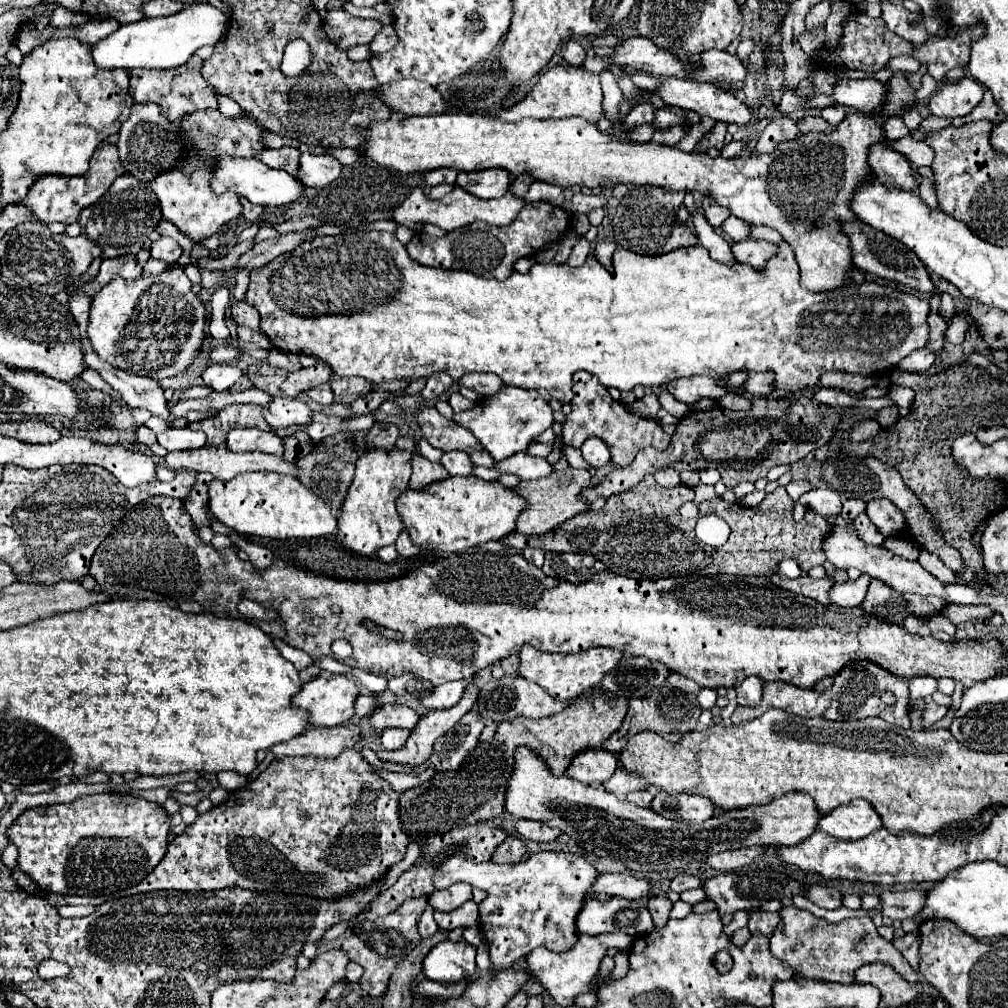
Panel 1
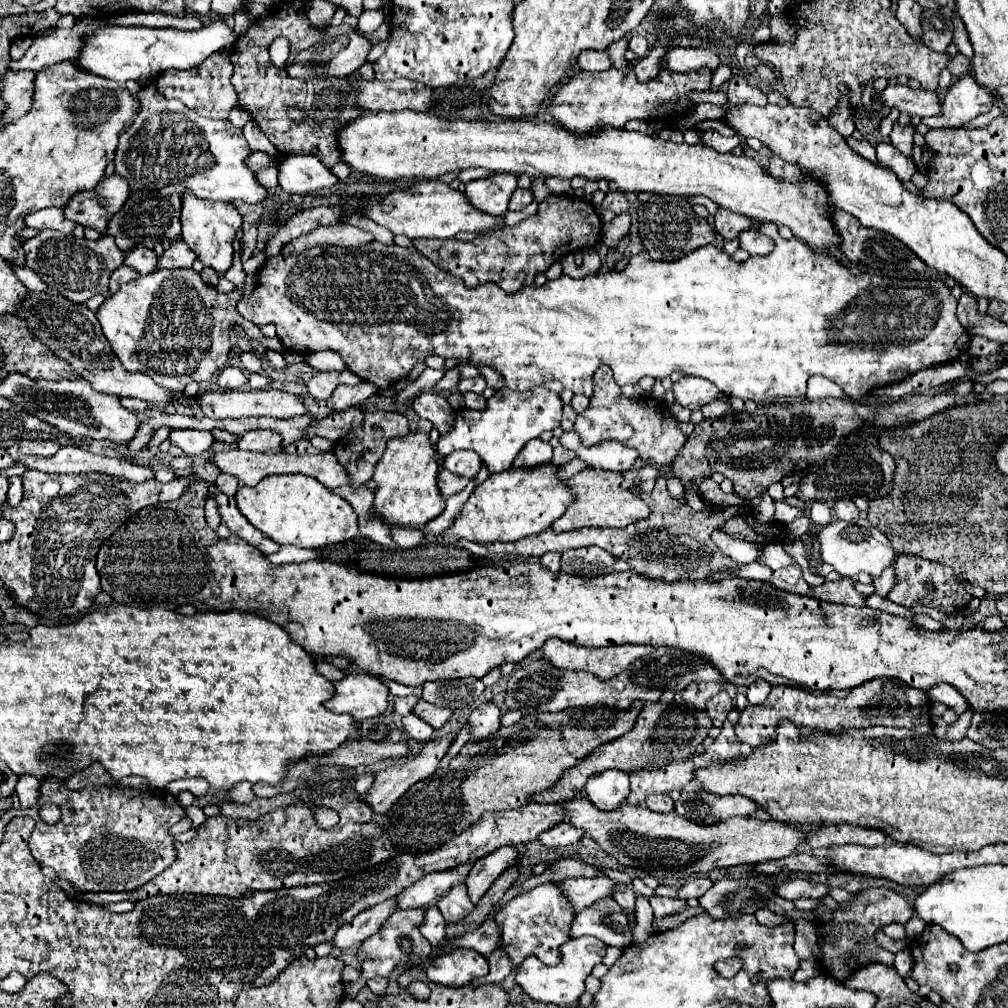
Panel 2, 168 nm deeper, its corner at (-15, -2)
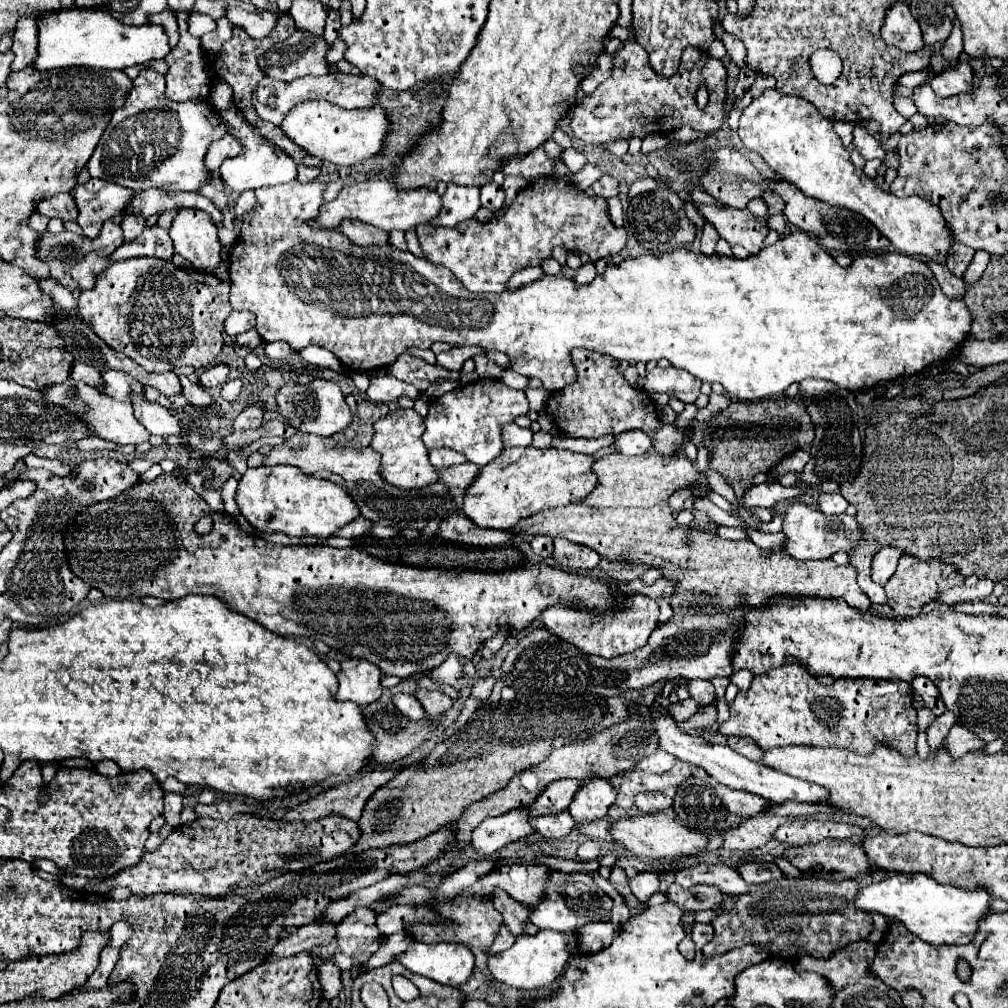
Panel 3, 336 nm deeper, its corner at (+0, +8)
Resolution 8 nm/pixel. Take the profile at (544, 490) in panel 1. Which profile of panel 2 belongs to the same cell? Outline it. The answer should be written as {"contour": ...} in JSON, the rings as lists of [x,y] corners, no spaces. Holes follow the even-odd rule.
{"contour":[[[588,468],[588,470],[582,470],[578,472],[576,476],[572,476],[570,480],[566,480],[566,484],[574,490],[576,494],[576,502],[568,506],[568,512],[556,520],[552,524],[552,530],[554,532],[566,532],[566,530],[580,530],[580,528],[624,528],[624,526],[630,526],[642,518],[648,518],[650,516],[650,508],[648,504],[644,504],[644,500],[634,494],[630,488],[628,490],[622,490],[620,484],[622,484],[624,476],[622,472],[608,472],[608,470],[600,470],[600,468]]]}

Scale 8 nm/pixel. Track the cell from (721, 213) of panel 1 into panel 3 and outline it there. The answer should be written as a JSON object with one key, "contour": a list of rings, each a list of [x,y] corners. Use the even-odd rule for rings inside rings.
{"contour":[[[705,222],[705,226],[703,226],[703,238],[701,238],[701,252],[703,254],[713,254],[717,240],[719,240],[717,230],[709,222]]]}

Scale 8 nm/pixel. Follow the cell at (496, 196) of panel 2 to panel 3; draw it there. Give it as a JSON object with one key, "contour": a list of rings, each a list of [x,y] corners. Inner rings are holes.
{"contour":[[[447,184],[447,190],[443,194],[443,210],[433,220],[437,226],[455,226],[463,220],[469,220],[475,216],[475,212],[481,208],[481,186],[461,186],[461,184]]]}

